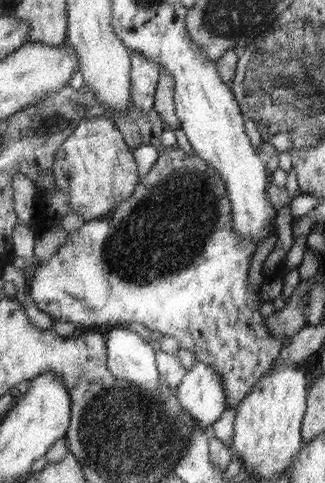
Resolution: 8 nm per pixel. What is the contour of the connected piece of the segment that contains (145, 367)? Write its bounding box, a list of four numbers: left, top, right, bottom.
[101,325,162,393]

